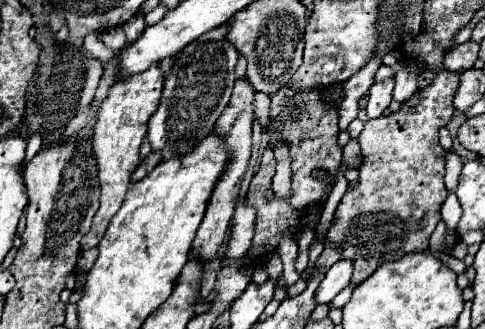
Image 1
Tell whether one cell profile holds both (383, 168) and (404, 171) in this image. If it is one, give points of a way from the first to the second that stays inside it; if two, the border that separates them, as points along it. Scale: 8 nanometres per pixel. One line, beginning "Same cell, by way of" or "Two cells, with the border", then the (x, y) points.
Same cell, by way of (394, 175)

